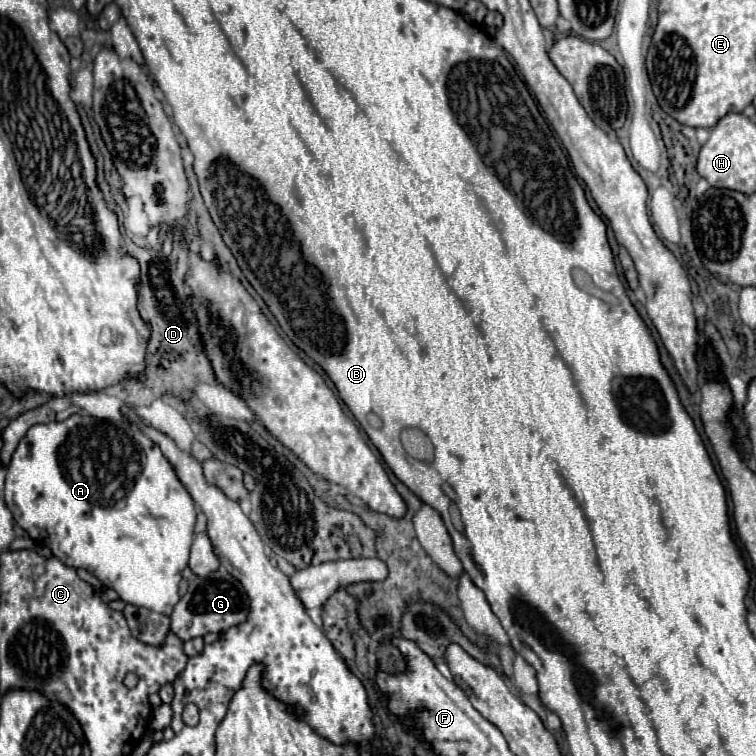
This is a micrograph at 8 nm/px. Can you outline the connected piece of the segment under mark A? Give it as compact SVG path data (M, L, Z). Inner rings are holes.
M73 414L71 418L63 420L63 422L51 422L51 424L37 424L33 426L17 444L13 458L7 466L7 476L5 476L5 504L9 506L15 522L35 540L45 544L53 556L57 556L59 560L63 560L63 564L71 566L73 560L73 568L83 568L87 572L91 572L93 576L97 576L103 586L113 588L119 598L127 604L133 606L143 606L149 608L153 612L161 612L161 614L171 614L173 606L179 602L179 580L181 580L181 572L189 562L189 548L193 544L193 526L195 526L195 504L189 496L189 492L185 490L185 486L179 482L173 466L169 464L169 460L163 456L161 448L147 438L139 428L131 426L129 422L107 422L107 420L97 420L89 414Z

